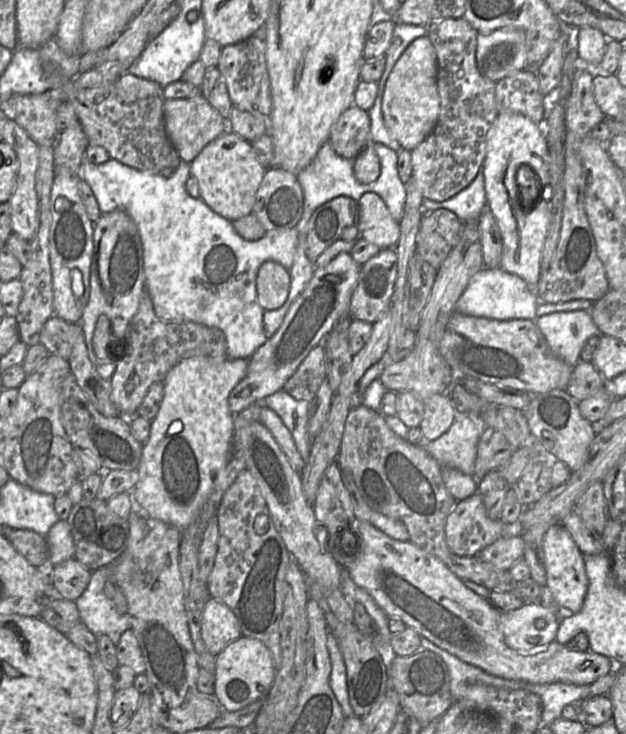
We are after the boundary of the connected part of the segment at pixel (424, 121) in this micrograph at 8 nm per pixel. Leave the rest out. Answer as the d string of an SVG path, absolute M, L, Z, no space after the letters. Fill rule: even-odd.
M427 35L410 43L387 79L382 97L382 116L390 135L403 149L414 149L437 123L440 112L437 74L436 51Z

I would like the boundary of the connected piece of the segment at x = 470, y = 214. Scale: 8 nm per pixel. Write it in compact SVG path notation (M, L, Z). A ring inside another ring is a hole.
M482 167L471 183L456 195L444 201L433 201L423 197L422 213L429 213L438 208L448 209L463 222L477 222L482 210L486 207L484 173Z

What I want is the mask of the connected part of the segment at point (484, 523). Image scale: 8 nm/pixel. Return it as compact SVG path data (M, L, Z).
M479 492L457 501L445 523L446 542L459 556L475 556L509 533L505 523L488 516Z

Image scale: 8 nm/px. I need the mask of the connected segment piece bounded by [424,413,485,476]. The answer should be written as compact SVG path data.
M457 413L450 428L438 439L426 442L425 449L441 467L474 475L477 447L485 426L477 426L467 413Z

